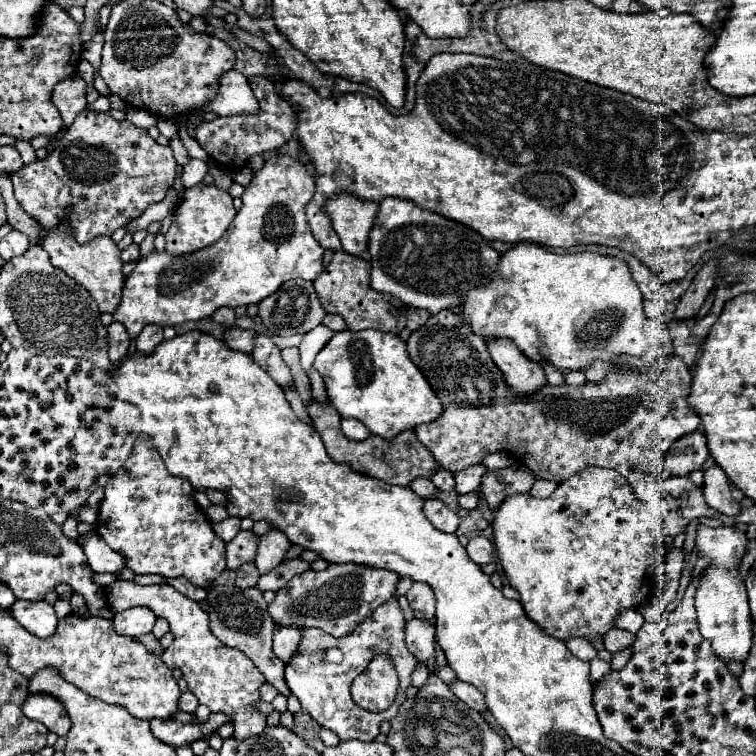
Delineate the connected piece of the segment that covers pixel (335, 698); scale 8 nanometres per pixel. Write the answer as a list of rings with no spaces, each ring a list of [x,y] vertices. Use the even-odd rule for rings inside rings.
[[[391,597],[387,603],[379,605],[351,635],[335,638],[321,629],[301,629],[301,643],[295,655],[285,665],[285,683],[289,691],[299,699],[301,707],[323,727],[335,731],[341,741],[359,739],[373,741],[379,735],[379,723],[391,721],[399,705],[407,699],[405,691],[411,685],[411,673],[417,665],[417,657],[405,645],[405,617],[397,603],[397,597]],[[373,653],[391,653],[395,669],[399,673],[399,693],[393,705],[383,713],[373,713],[359,707],[351,697],[353,679],[365,669]]]

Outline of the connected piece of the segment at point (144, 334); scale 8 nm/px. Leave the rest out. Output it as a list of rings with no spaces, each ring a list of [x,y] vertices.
[[[145,325],[137,337],[137,349],[141,353],[151,353],[163,341],[163,327],[159,325]]]

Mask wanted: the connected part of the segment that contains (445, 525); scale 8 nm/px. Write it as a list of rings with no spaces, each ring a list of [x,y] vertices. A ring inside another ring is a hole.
[[[435,497],[423,499],[423,513],[443,533],[455,533],[455,529],[459,525],[459,517],[443,501],[439,501]]]

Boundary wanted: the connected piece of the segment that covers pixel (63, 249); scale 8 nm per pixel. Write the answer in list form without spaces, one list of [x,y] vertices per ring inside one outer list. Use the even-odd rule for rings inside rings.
[[[61,221],[53,229],[45,229],[45,233],[37,245],[49,253],[51,263],[57,269],[63,269],[77,285],[85,287],[91,293],[91,297],[97,301],[101,313],[113,313],[115,311],[115,305],[119,305],[125,275],[121,273],[123,261],[119,257],[119,249],[111,241],[111,237],[95,237],[95,239],[81,245],[73,237],[73,227],[65,221]]]

